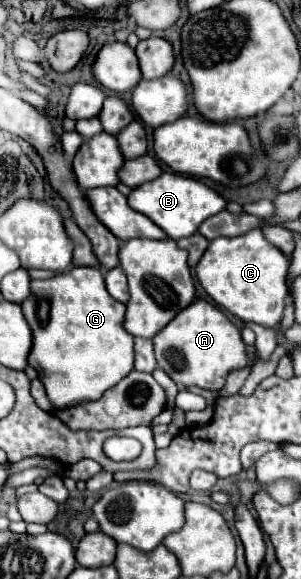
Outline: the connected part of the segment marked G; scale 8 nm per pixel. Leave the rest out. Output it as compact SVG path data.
M73 268L49 280L33 280L31 296L21 306L33 330L29 366L39 372L55 406L99 400L133 370L133 336L123 328L125 304L109 296L99 268Z

